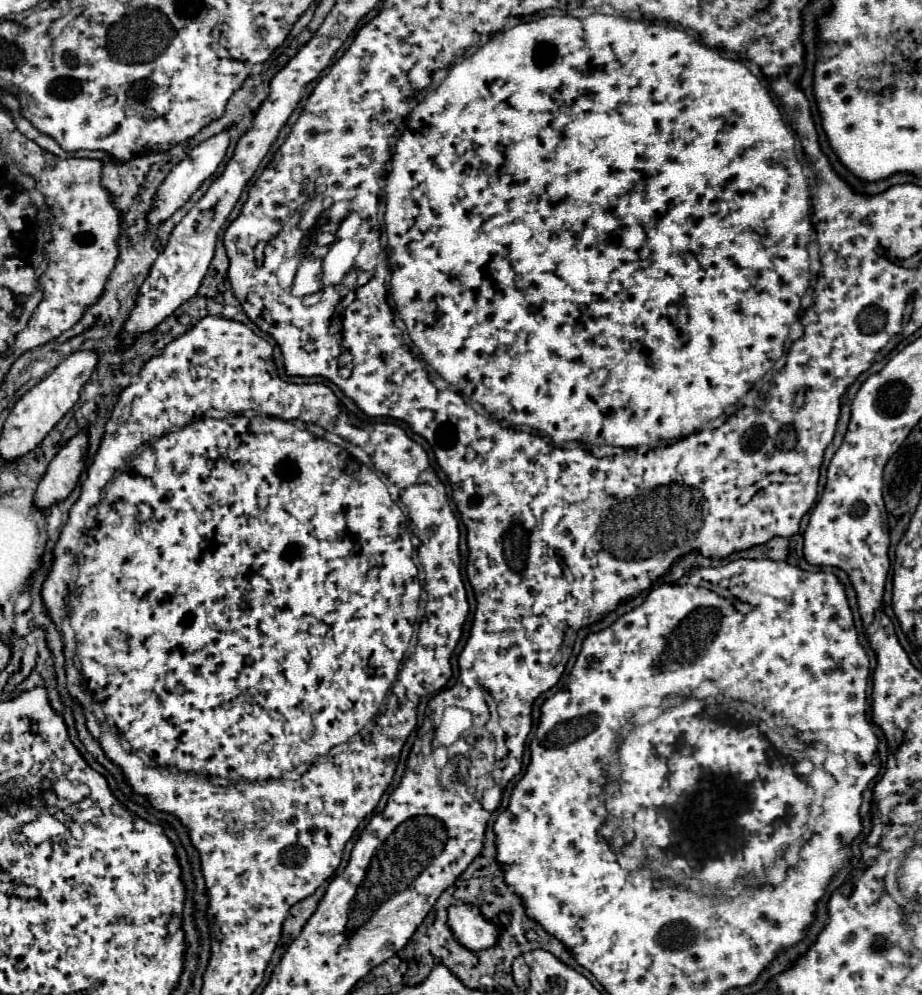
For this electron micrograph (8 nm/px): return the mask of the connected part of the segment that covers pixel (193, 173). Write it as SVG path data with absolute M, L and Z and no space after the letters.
M223 131L219 135L209 137L207 141L199 143L195 149L191 149L191 153L171 169L171 173L165 177L165 181L159 185L159 189L155 193L153 209L147 213L147 221L151 227L157 227L157 225L161 225L161 221L167 221L181 205L185 205L189 201L189 197L199 189L199 185L217 171L219 163L225 157L225 149L229 145L229 139L231 139L229 131Z

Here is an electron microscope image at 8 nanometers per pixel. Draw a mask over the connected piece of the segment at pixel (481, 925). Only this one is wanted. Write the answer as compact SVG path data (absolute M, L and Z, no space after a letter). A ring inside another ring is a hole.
M457 905L449 909L449 927L455 937L467 949L487 949L495 945L499 937L499 927L493 921L485 921L481 913L475 913L471 905Z

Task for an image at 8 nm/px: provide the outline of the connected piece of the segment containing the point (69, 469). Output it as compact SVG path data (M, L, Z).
M81 431L55 455L45 477L41 477L37 485L33 499L33 505L37 505L37 509L49 509L69 497L79 481L87 447L87 431Z

